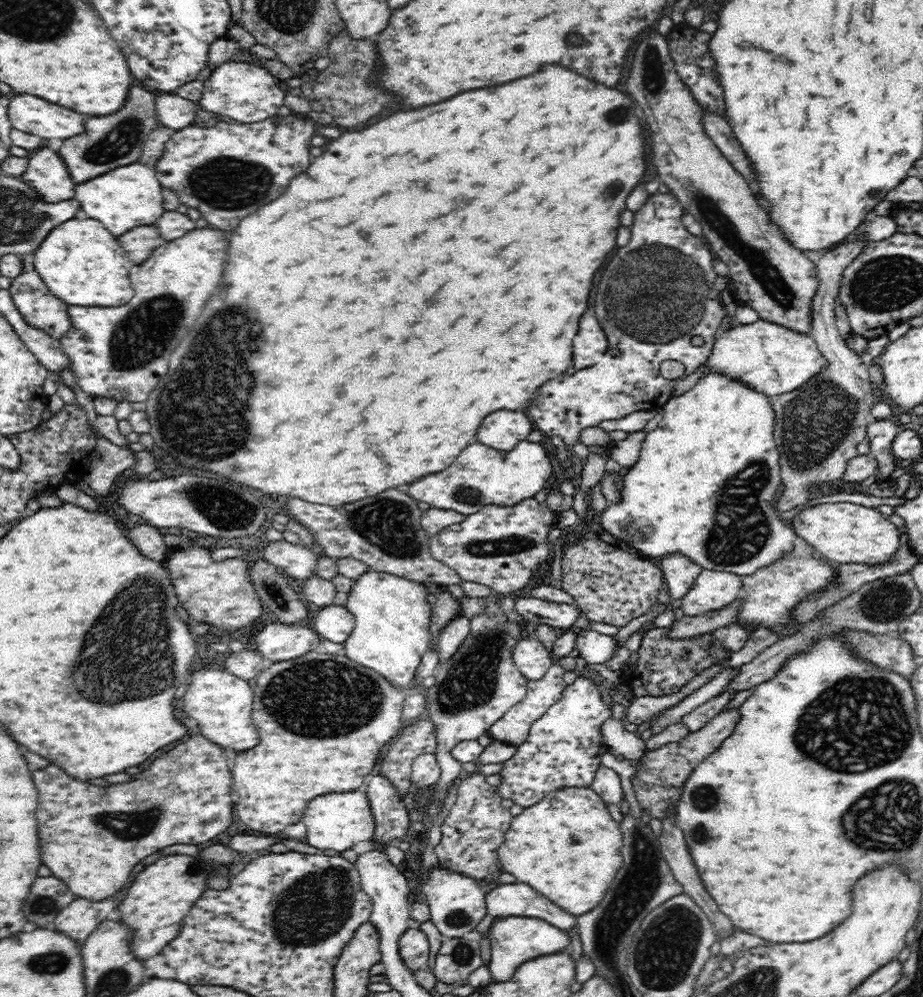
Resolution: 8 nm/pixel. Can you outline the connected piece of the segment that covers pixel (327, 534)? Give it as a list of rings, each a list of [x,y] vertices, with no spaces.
[[[386,490],[368,500],[360,500],[360,502],[338,506],[338,508],[322,506],[322,504],[308,504],[298,498],[290,498],[288,508],[294,515],[294,519],[314,536],[320,553],[332,559],[355,558],[365,562],[374,572],[398,576],[423,585],[434,583],[437,586],[447,587],[460,585],[463,582],[453,568],[436,560],[430,553],[430,537],[422,529],[421,520],[424,512],[420,510],[418,501],[410,498],[406,492]]]

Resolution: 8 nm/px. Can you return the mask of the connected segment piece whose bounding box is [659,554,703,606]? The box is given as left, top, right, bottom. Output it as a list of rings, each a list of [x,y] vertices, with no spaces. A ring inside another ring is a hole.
[[[680,554],[662,557],[659,567],[665,581],[664,588],[667,589],[669,594],[667,606],[670,606],[672,600],[682,600],[690,588],[694,586],[696,578],[703,572],[703,569],[698,564]]]

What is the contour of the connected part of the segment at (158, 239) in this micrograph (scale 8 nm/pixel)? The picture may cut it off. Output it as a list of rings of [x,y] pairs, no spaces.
[[[155,225],[131,228],[118,240],[120,240],[120,246],[128,252],[128,258],[136,264],[142,264],[155,248],[167,241]]]

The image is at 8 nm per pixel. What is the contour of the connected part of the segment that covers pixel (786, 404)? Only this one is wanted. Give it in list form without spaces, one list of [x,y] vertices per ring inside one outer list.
[[[863,234],[854,235],[846,242],[828,251],[816,262],[819,287],[812,310],[811,336],[826,359],[826,364],[816,376],[789,393],[771,397],[776,418],[774,438],[779,452],[781,479],[784,490],[776,508],[782,513],[804,504],[810,490],[842,480],[848,461],[858,456],[857,446],[867,438],[867,428],[874,397],[870,385],[868,365],[860,354],[852,350],[836,326],[834,298],[838,296],[841,278],[846,267],[867,247],[870,240]]]

